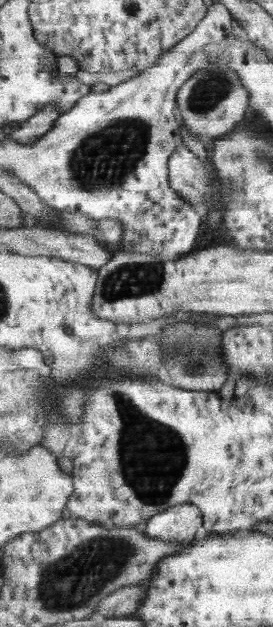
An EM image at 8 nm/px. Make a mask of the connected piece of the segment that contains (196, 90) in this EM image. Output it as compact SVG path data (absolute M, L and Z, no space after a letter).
M213 66L200 69L179 90L177 112L180 122L195 137L203 140L221 138L225 134L232 133L242 121L245 121L250 96L242 78L234 69Z

